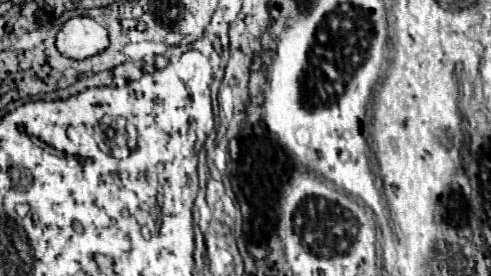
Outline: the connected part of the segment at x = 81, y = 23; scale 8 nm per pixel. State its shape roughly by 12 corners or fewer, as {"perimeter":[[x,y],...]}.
{"perimeter":[[90,17],[68,19],[58,51],[76,61],[102,53],[108,29]]}

